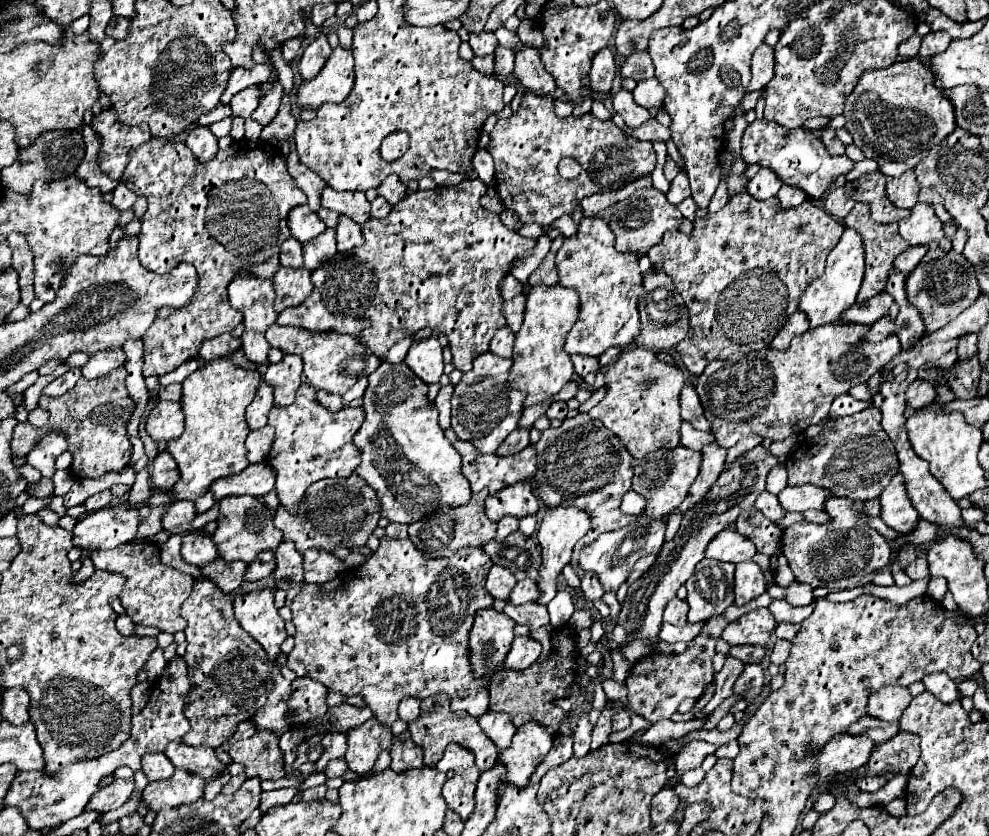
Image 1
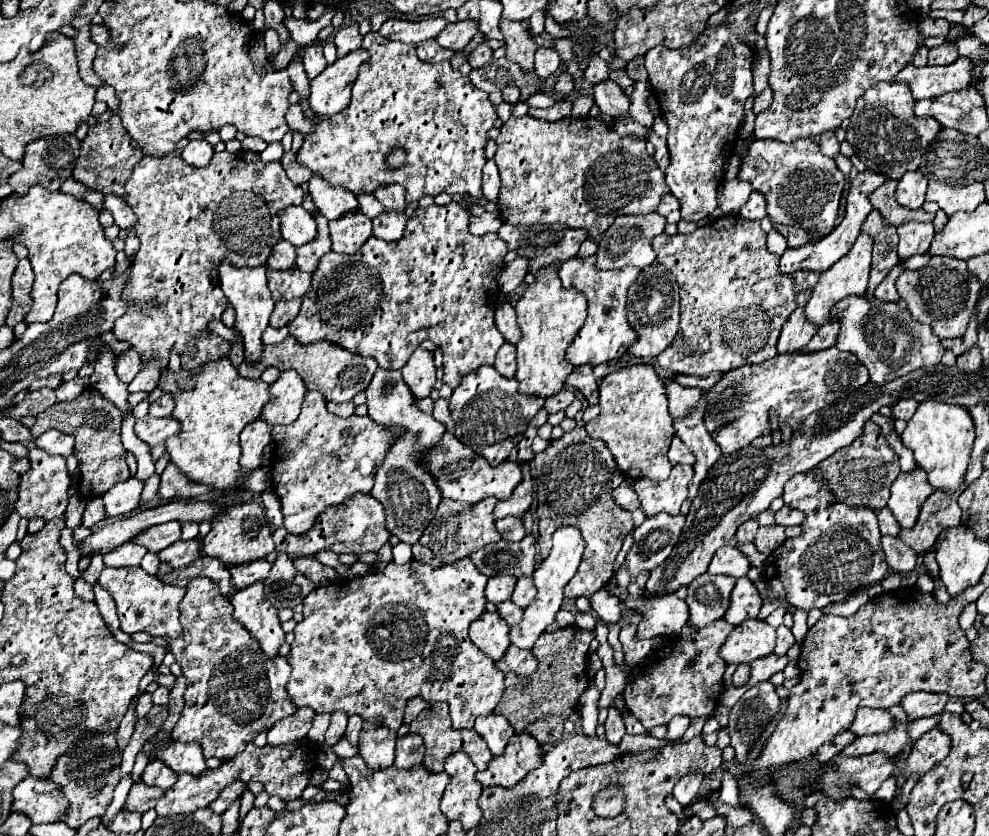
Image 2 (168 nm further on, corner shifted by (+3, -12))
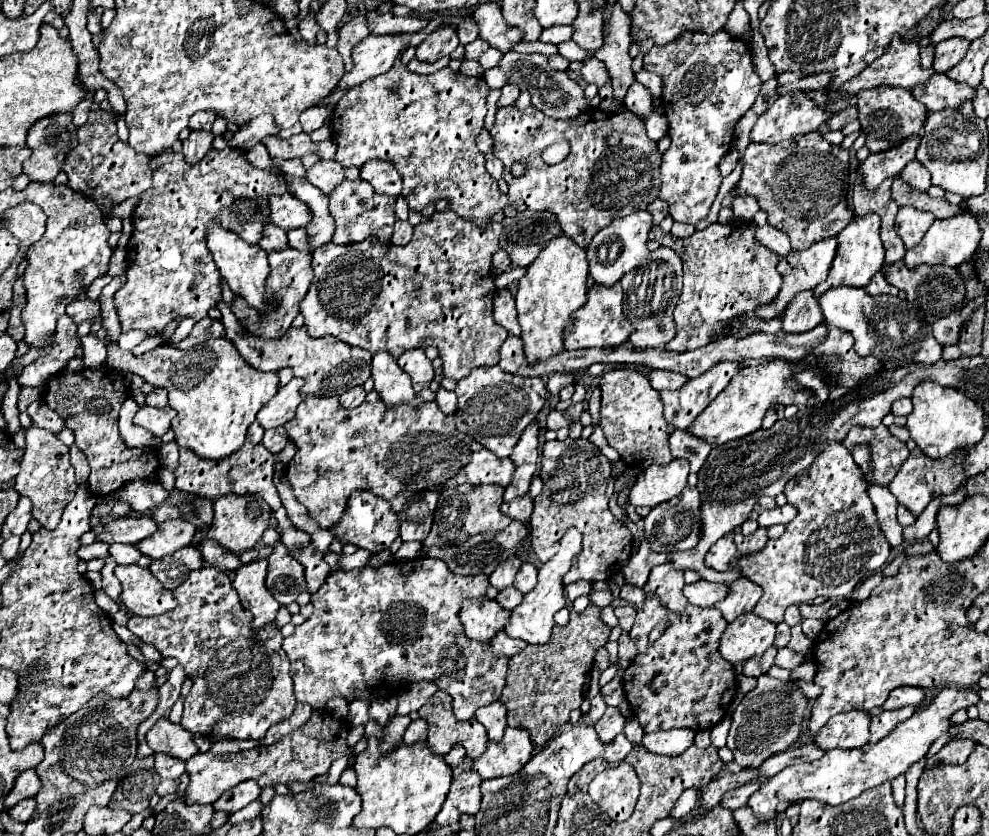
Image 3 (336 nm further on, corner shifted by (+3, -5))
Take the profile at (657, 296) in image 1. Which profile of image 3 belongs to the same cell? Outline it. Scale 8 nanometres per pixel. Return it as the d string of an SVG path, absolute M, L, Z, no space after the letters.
M658 248L650 252L630 274L622 278L624 288L624 314L632 322L634 332L630 336L630 342L636 348L648 350L648 348L662 348L666 346L674 334L674 318L672 312L678 304L680 288L682 288L682 262L670 248Z

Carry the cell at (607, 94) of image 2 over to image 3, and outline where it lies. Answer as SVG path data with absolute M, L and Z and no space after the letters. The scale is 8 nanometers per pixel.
M588 58L584 62L584 68L582 68L582 78L588 82L588 84L596 84L598 88L602 88L608 80L610 80L610 74L604 66L602 60L598 58Z

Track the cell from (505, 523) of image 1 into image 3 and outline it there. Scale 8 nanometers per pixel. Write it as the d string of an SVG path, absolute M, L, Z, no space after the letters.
M526 494L522 498L516 498L514 502L504 502L500 508L502 508L502 514L506 514L508 518L526 524L530 520L530 514L532 514L532 500Z

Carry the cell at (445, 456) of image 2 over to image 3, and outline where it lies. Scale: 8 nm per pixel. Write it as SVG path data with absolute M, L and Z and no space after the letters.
M306 396L298 406L296 416L286 422L284 428L288 438L296 444L296 454L286 466L286 480L290 482L296 500L308 508L308 514L320 528L330 528L340 520L346 500L354 490L372 490L374 494L390 500L402 490L440 492L460 484L508 486L514 476L514 464L508 458L500 460L470 436L460 436L454 416L444 414L436 402L422 402L418 398L410 404L388 410L382 402L364 402L358 408L342 408L336 396Z

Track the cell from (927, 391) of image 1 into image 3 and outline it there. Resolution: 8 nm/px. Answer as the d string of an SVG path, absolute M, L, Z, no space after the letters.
M900 398L892 404L892 414L894 416L902 416L902 414L910 414L912 412L912 400L910 398Z

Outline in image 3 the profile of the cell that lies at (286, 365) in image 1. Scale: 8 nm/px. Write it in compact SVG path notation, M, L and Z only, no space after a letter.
M292 378L286 386L278 388L276 396L258 412L258 422L262 428L278 428L294 418L298 404L302 402L302 378Z

